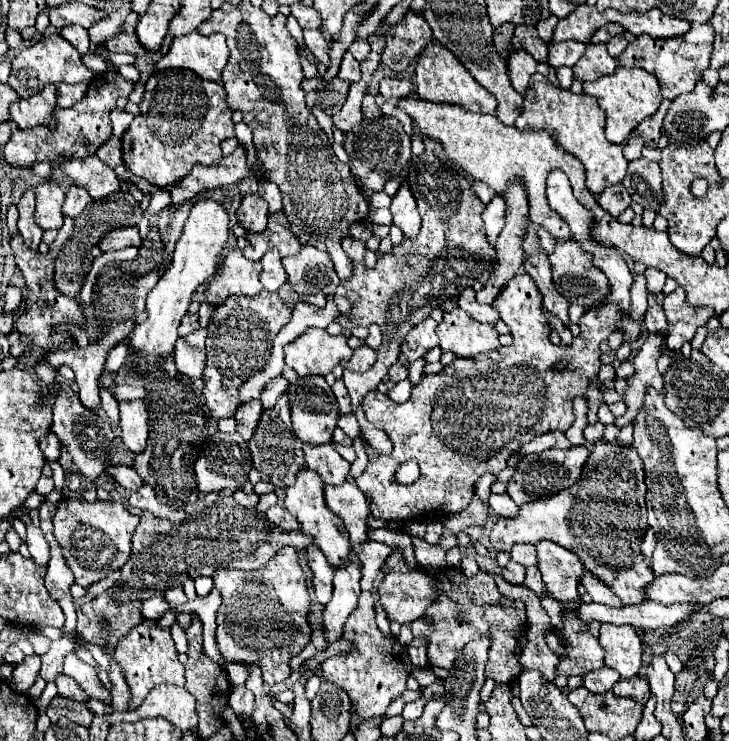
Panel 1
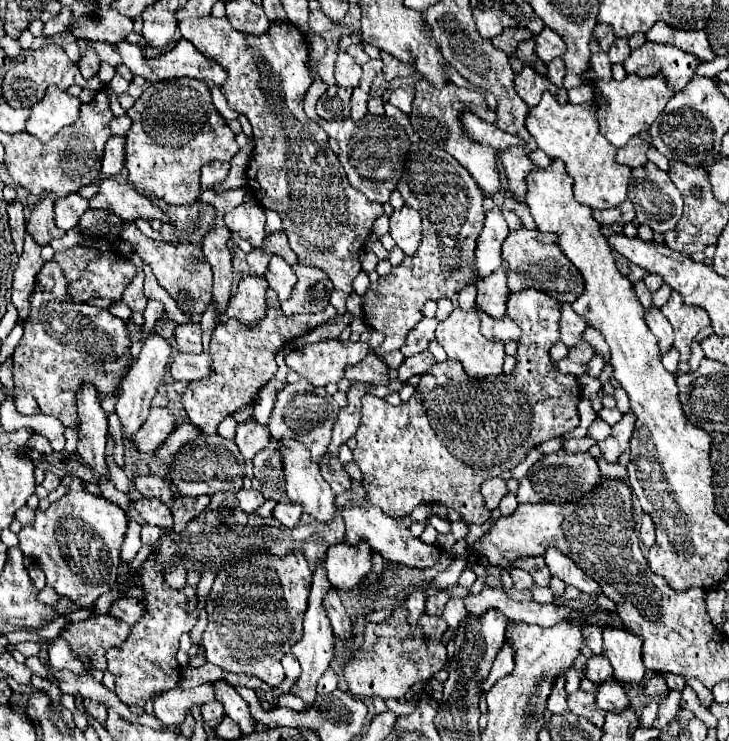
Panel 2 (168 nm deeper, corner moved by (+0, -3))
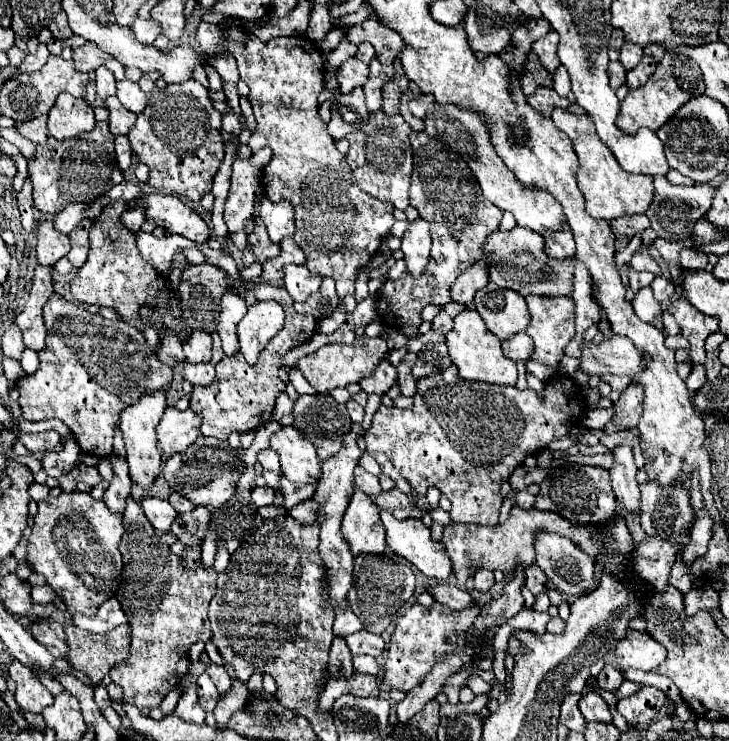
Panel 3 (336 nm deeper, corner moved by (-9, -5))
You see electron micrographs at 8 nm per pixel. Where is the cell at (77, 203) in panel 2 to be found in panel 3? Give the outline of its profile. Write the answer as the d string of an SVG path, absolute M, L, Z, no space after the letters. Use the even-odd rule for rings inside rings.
M67 205L61 213L55 215L55 221L53 221L55 229L69 235L87 219L87 211L89 211L89 205Z

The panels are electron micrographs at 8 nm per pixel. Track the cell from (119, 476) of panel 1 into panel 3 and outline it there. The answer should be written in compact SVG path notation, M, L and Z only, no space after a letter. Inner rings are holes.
M171 491L169 493L169 503L175 507L175 511L179 513L185 513L185 511L191 511L195 505L191 501L187 501L183 495L179 495L177 491Z

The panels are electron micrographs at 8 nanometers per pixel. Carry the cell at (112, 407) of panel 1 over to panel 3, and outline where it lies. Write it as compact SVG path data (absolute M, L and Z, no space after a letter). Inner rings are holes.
M131 495L125 507L125 535L119 551L123 555L123 573L117 599L129 617L131 625L131 653L123 663L117 663L109 677L123 687L123 701L137 709L155 709L165 695L179 687L189 673L187 651L197 641L211 639L211 626L207 609L215 595L215 571L199 567L195 573L187 573L181 559L159 541L157 531L143 515L141 503Z

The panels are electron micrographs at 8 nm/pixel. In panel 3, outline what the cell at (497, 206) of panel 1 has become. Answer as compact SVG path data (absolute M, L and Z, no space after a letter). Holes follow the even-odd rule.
M477 261L473 267L469 267L469 271L465 271L461 277L457 277L455 285L451 287L451 297L457 303L471 303L475 293L479 289L483 289L489 283L489 265L485 265L485 261Z

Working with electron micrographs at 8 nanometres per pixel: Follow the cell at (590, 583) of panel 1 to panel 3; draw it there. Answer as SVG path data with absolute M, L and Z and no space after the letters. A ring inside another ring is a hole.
M539 533L535 539L535 549L537 549L537 565L547 573L549 581L553 587L565 595L585 595L591 589L597 587L595 581L595 563L589 555L585 555L575 543L571 543L567 537L555 535L555 533Z

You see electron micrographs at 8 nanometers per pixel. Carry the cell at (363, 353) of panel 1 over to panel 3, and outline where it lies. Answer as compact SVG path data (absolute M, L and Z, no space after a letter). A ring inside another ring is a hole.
M383 359L369 377L363 377L363 381L359 381L359 385L361 385L361 389L363 389L365 393L385 395L387 389L389 389L395 381L397 381L397 369L395 369L387 359Z

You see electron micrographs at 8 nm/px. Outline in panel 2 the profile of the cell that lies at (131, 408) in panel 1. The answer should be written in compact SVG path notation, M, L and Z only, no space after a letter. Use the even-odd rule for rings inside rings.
M152 407L150 417L146 419L144 427L140 427L140 431L136 433L138 451L140 453L156 451L166 441L166 437L174 431L174 427L176 423L174 423L174 415L170 409Z

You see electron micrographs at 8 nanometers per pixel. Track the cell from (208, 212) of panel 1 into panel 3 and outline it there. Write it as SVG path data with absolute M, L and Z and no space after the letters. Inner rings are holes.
M157 391L157 393L147 393L145 397L141 397L135 405L129 405L121 411L121 431L123 431L123 439L125 439L125 449L127 449L127 463L129 463L129 475L131 479L141 485L141 487L149 487L153 483L153 479L161 473L161 453L157 449L157 435L155 435L155 427L163 415L167 407L167 391Z

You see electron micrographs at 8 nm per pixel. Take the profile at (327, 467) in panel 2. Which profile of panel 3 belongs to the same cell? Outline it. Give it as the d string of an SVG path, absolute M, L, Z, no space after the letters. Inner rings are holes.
M357 467L355 469L355 489L361 489L365 495L369 497L377 497L381 493L381 485L379 485L379 479L371 473L367 473L365 469Z

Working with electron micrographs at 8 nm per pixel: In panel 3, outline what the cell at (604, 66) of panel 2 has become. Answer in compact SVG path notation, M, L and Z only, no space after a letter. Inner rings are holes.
M619 61L609 63L609 85L611 89L619 89L619 85L625 83L625 67Z

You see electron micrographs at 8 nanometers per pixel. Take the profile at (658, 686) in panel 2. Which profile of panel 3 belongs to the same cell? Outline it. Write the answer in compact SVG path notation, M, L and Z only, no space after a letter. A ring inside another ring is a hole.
M643 687L627 699L619 699L615 711L621 713L629 725L647 725L651 723L661 707L665 705L667 695L657 687Z

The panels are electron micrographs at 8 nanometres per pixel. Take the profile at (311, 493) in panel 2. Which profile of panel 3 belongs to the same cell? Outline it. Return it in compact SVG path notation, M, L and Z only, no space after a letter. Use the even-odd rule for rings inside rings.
M283 427L281 431L277 431L273 437L271 437L271 447L279 453L281 457L281 471L283 475L293 481L295 485L305 485L305 483L319 483L321 479L321 459L317 457L317 449L313 443L309 443L295 427Z

